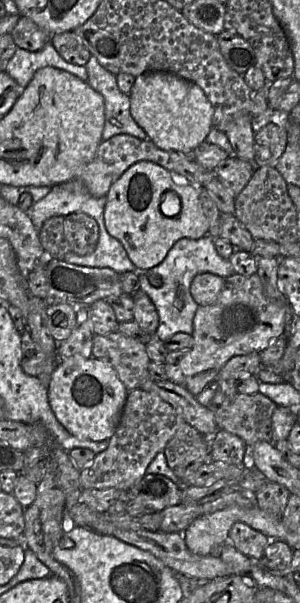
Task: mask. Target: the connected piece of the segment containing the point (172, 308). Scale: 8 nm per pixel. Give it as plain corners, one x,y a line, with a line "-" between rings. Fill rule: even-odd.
206,235
199,239
183,238
177,241
158,266
147,270
150,275
161,277
163,284
160,288
153,287
147,275
139,276
140,289
151,299
157,309
159,326
156,336
161,341
166,342
176,333
193,333
193,319
199,304
191,296
190,285
196,275
212,273
225,279
235,273
230,260
218,254
214,239
216,238

